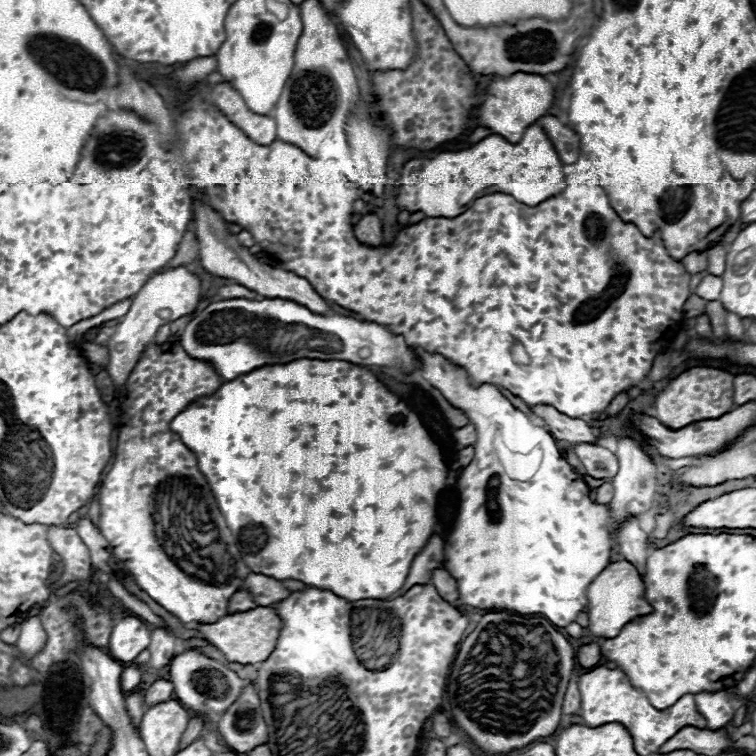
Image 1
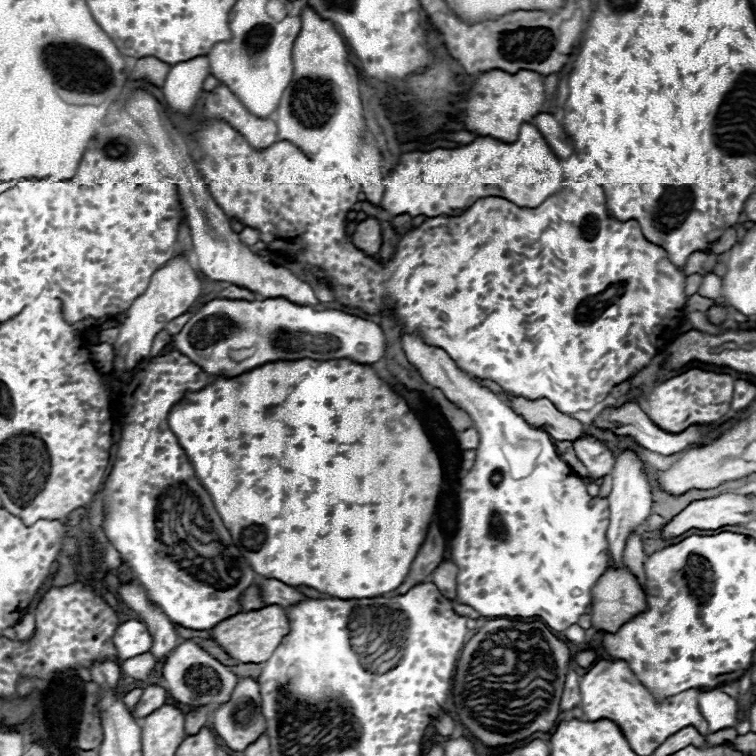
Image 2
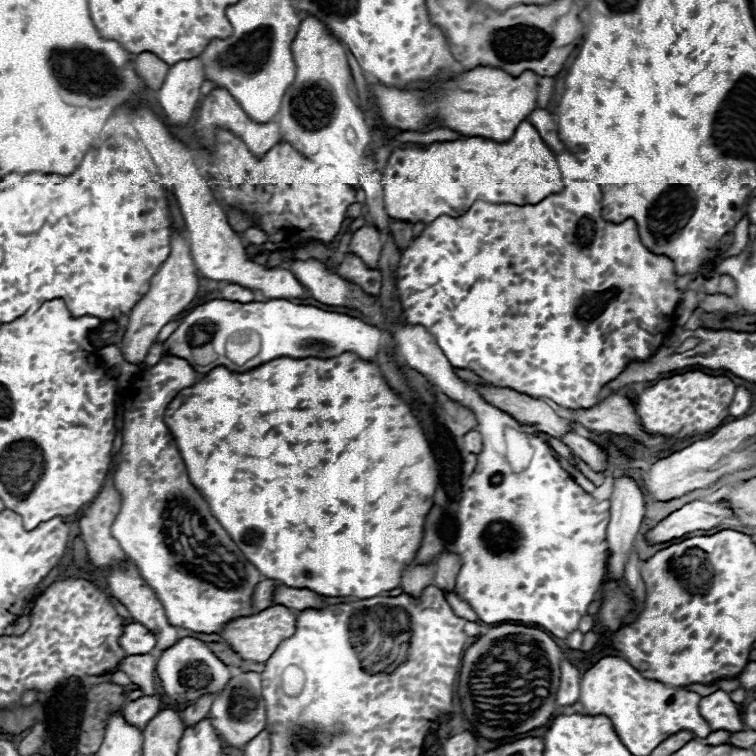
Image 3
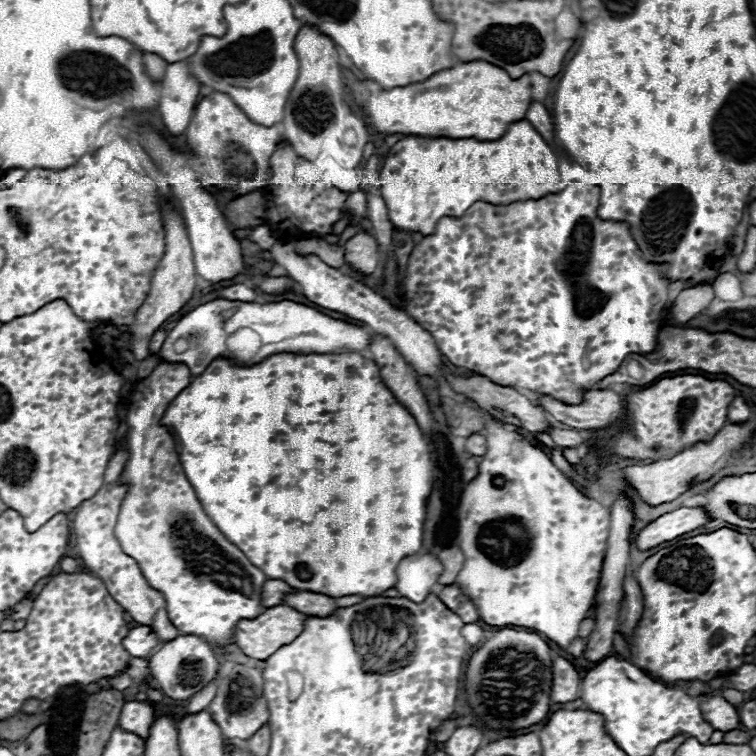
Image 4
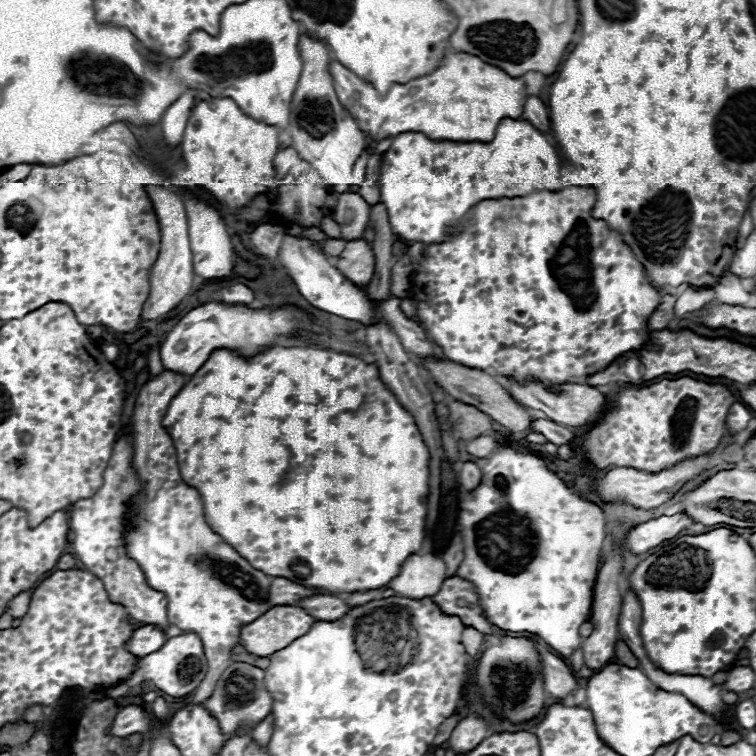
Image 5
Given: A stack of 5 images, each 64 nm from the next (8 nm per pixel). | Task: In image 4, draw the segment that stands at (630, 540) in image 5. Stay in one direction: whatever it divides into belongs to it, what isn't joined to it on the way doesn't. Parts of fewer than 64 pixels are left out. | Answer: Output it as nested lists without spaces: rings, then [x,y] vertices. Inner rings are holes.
[[[682,506],[674,512],[668,512],[664,516],[660,516],[658,520],[654,520],[652,524],[648,524],[636,538],[636,546],[640,550],[648,550],[648,548],[654,548],[662,542],[668,542],[668,540],[674,540],[686,532],[692,532],[700,526],[706,526],[710,522],[710,516],[706,514],[704,508],[700,506],[694,506],[694,508],[688,508],[688,506]]]

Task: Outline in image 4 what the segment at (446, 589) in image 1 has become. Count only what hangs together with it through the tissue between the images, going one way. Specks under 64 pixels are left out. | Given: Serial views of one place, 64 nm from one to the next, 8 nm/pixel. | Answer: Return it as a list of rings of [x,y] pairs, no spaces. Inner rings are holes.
[[[452,546],[450,550],[442,550],[442,552],[438,554],[438,560],[440,560],[442,566],[444,566],[444,570],[442,570],[438,582],[440,582],[442,586],[454,584],[458,572],[460,572],[460,568],[462,568],[464,554],[458,550],[458,546]]]

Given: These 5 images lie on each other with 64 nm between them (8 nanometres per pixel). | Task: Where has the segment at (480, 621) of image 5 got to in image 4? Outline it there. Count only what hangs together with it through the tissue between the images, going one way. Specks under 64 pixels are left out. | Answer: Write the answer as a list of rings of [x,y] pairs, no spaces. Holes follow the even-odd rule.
[[[456,584],[452,586],[444,586],[440,592],[438,592],[440,600],[454,612],[458,614],[466,624],[478,624],[480,622],[480,616],[478,616],[478,610],[476,606],[460,592],[460,588]]]

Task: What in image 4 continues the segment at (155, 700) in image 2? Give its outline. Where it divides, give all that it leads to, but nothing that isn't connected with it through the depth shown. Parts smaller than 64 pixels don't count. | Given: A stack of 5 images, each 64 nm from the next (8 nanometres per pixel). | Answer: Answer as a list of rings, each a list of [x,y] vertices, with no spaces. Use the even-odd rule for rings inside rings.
[[[146,700],[146,702],[126,702],[122,712],[120,712],[120,728],[122,730],[130,730],[138,736],[142,736],[144,740],[150,734],[150,724],[155,720],[155,706]]]

